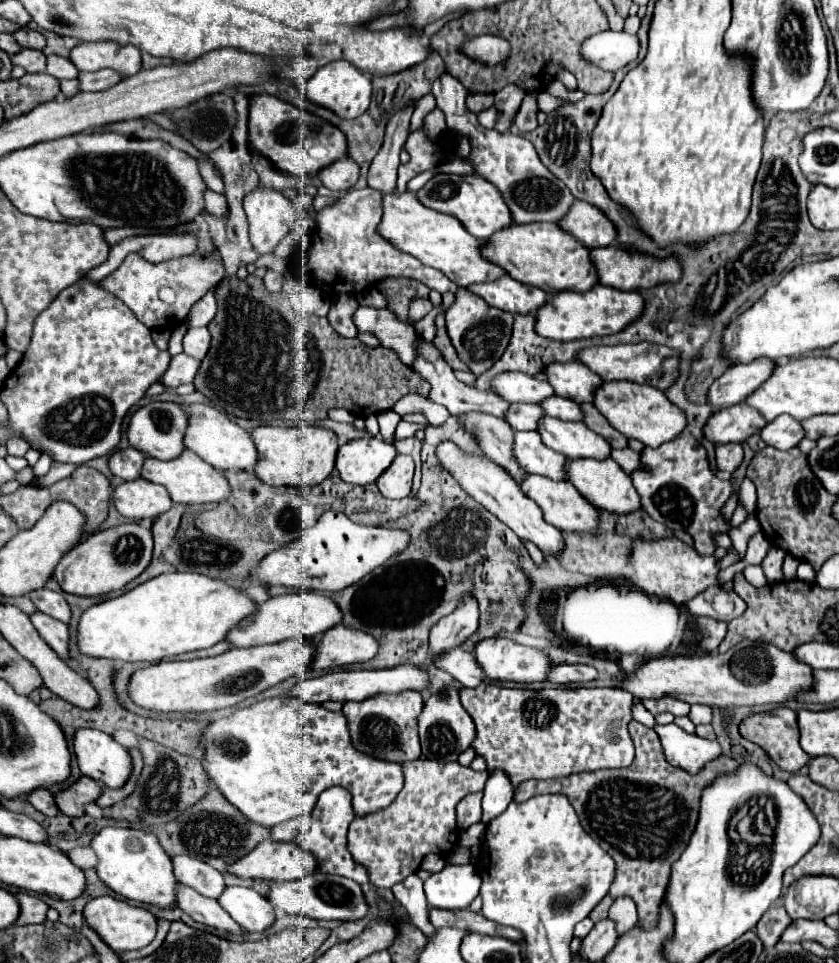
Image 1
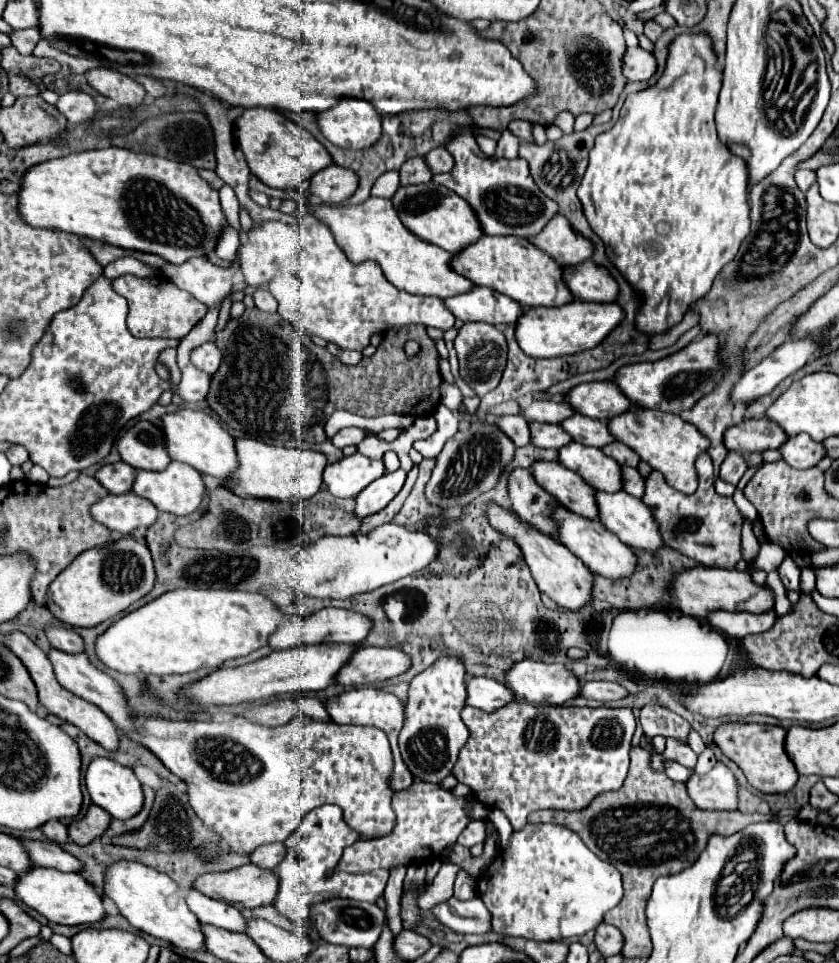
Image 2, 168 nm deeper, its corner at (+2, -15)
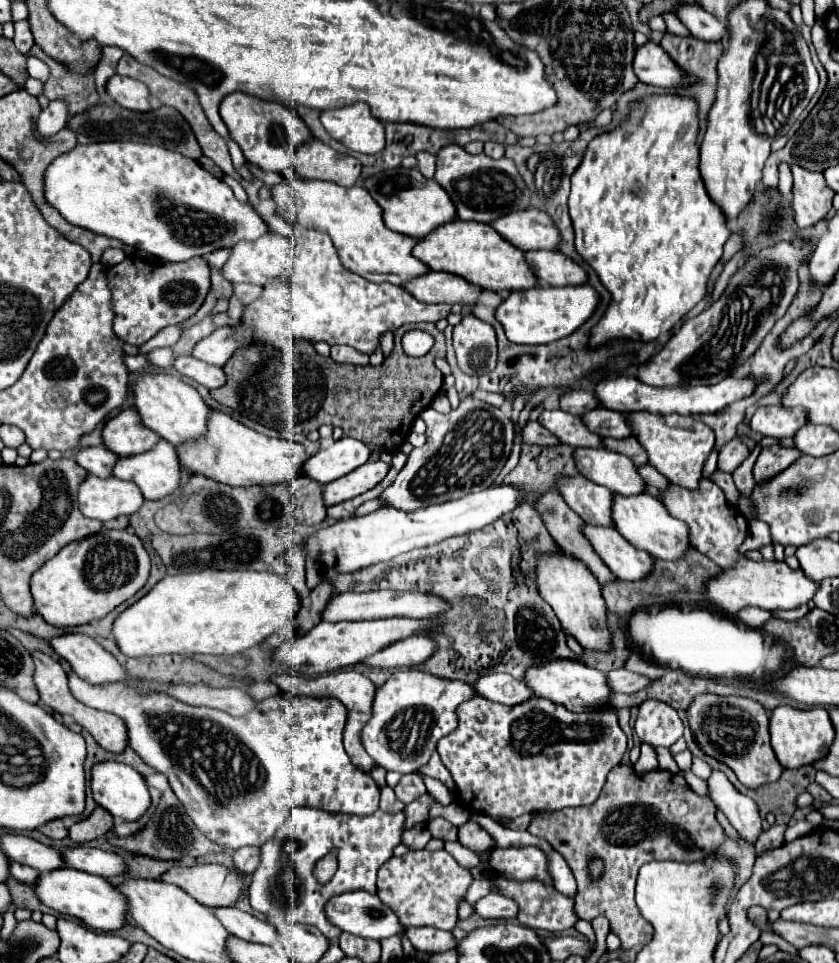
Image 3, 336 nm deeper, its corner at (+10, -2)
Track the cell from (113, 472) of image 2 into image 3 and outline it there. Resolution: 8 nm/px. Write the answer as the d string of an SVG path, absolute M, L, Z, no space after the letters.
M86 446L74 454L74 460L88 472L100 478L112 476L112 468L116 464L116 454L106 446Z

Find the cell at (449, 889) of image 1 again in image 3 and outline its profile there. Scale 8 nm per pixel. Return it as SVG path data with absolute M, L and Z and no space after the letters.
M488 894L486 898L478 900L478 904L474 906L476 914L480 914L482 918L516 918L518 914L518 906L516 902L512 902L512 898L502 896L502 894Z

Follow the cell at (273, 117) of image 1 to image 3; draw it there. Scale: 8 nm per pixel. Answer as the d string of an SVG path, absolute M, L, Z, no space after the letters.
M228 94L220 104L220 116L234 142L242 148L246 162L270 172L282 172L284 168L292 166L292 154L312 138L296 110L262 98L252 98L250 94Z

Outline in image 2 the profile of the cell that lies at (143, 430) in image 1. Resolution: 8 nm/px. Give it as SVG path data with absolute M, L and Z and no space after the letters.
M138 421L130 427L118 441L118 453L134 469L164 471L172 461L164 443L164 431L150 421Z

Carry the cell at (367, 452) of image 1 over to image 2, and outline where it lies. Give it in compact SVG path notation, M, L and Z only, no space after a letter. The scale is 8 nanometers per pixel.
M354 453L328 465L324 471L324 483L334 497L356 499L362 489L384 473L386 467L382 461L372 461L362 453Z

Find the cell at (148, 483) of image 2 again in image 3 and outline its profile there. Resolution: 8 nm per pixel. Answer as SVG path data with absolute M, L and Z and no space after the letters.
M160 440L144 454L118 458L112 474L120 480L134 482L146 500L160 500L172 494L180 482L180 462L176 448Z

